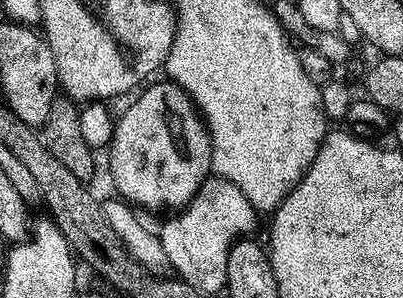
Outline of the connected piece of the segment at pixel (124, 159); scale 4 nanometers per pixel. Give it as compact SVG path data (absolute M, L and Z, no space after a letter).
M172 80L164 81L165 82L157 82L154 84L154 86L146 85L144 89L142 89L140 93L136 95L138 98L135 99L134 102L122 112L121 118L119 114L119 117L116 119L113 138L107 147L107 154L109 154L109 174L111 177L113 177L114 188L121 193L118 195L120 195L124 201L132 204L134 207L140 208L142 211L144 211L143 209L169 210L165 212L180 211L185 205L188 204L188 202L190 202L190 200L192 200L192 198L195 196L195 192L200 188L200 186L203 185L205 179L210 177L213 168L213 145L209 139L209 131L205 129L204 121L197 107L193 105L192 100L189 99L188 92L184 90L183 87L178 86L177 83Z

